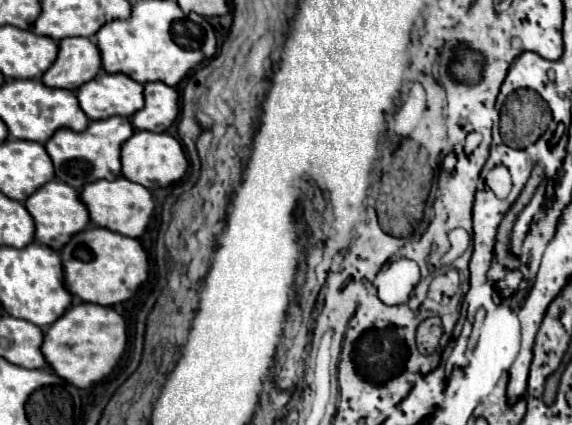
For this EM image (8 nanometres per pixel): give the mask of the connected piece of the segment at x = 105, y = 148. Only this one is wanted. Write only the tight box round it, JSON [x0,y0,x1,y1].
[44,116,134,190]

